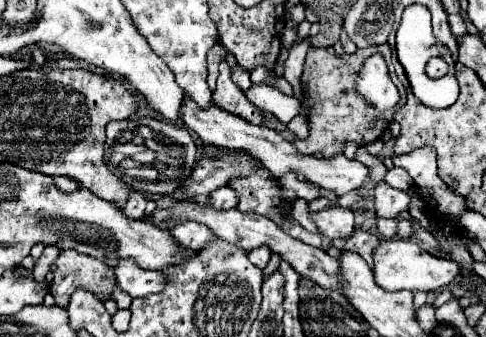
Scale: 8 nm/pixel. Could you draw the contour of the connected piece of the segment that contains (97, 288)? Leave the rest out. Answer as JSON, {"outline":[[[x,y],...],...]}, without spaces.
{"outline":[[[71,249],[59,253],[55,261],[55,277],[51,285],[51,293],[55,297],[55,305],[67,309],[71,295],[77,289],[85,289],[93,293],[99,301],[113,299],[113,267],[107,267],[105,261],[95,257],[85,257],[73,253]]]}

